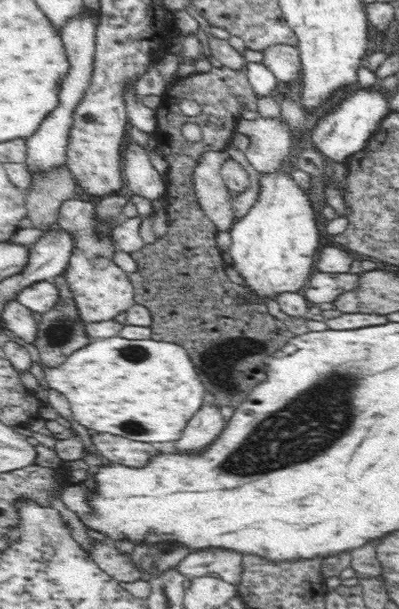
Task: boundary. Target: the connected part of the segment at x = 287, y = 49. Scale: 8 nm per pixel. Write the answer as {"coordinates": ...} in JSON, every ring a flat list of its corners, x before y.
{"coordinates":[[270,45,261,52,261,63,274,74,279,84,286,84,300,77,301,60,296,46]]}

